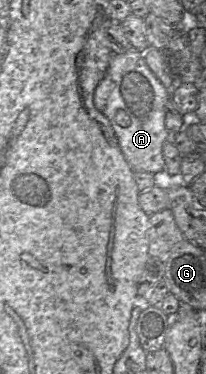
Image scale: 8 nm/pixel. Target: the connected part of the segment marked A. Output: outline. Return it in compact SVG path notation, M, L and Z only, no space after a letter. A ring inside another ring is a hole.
M134 48L114 55L105 77L94 93L95 107L110 121L121 151L134 172L152 174L165 170L163 145L171 137L165 126L171 90L147 66L144 52Z

